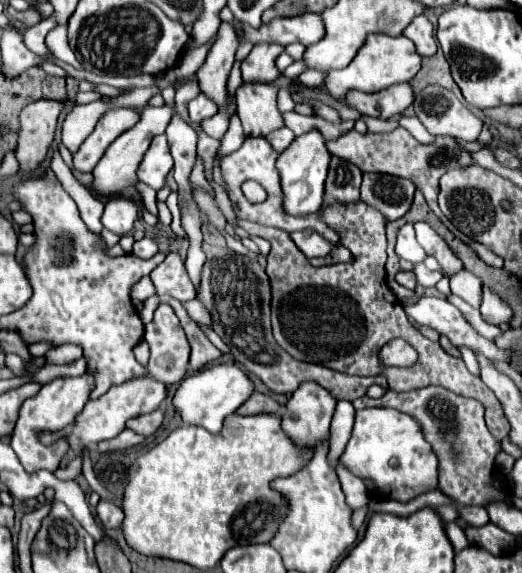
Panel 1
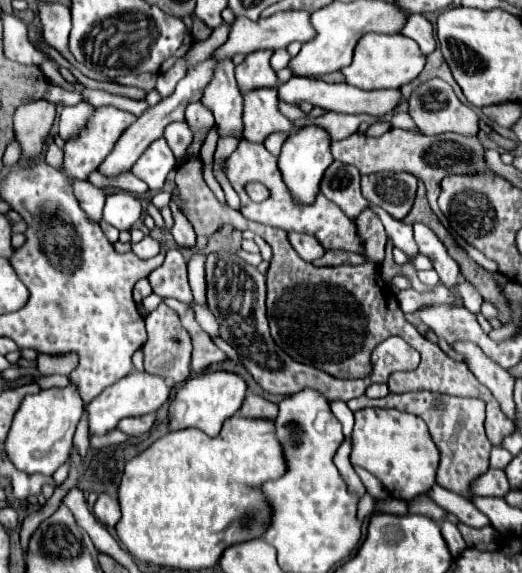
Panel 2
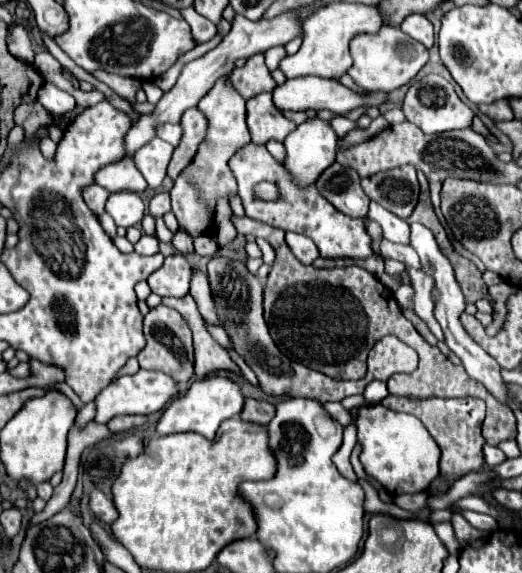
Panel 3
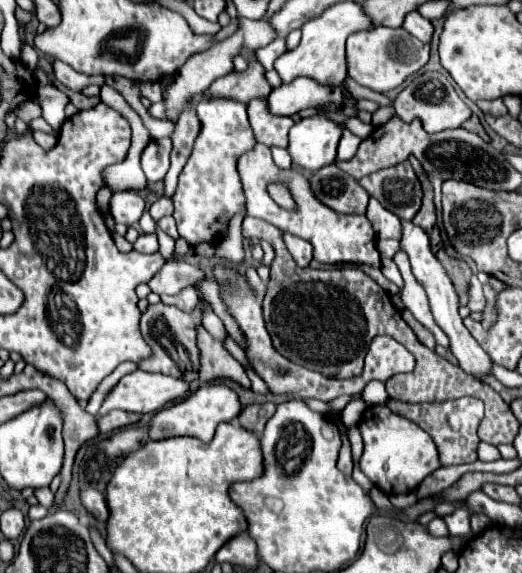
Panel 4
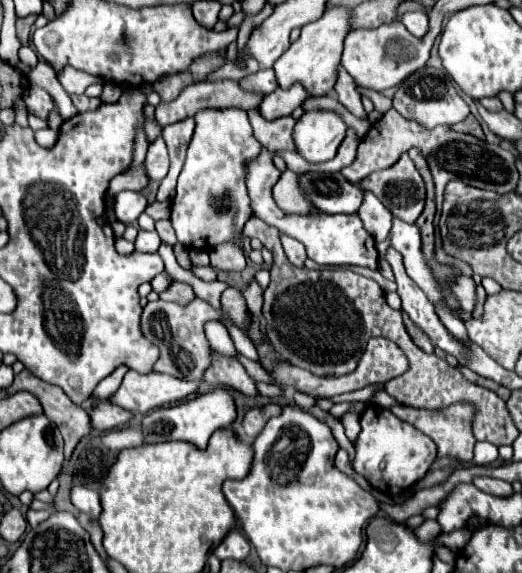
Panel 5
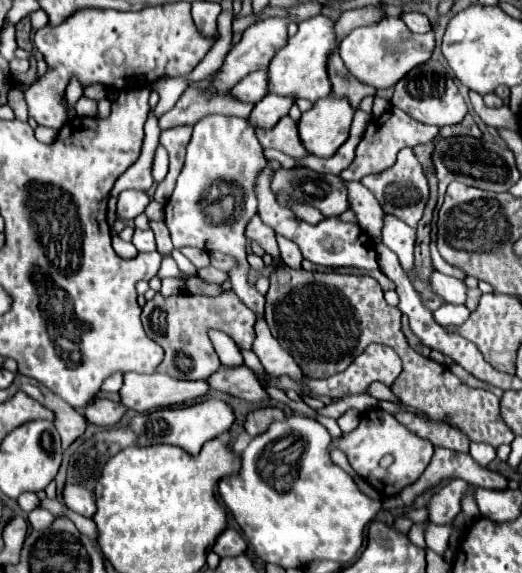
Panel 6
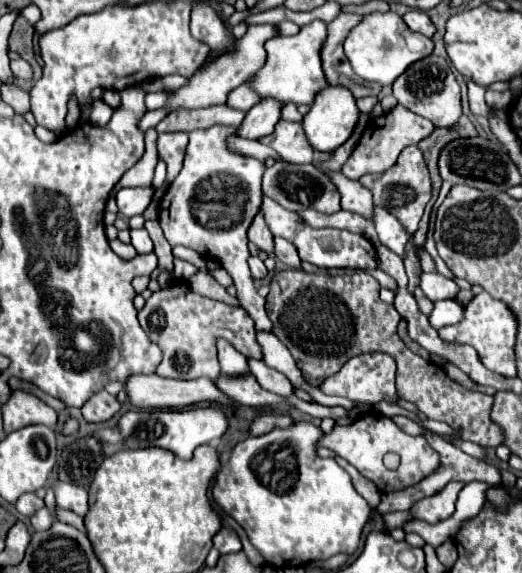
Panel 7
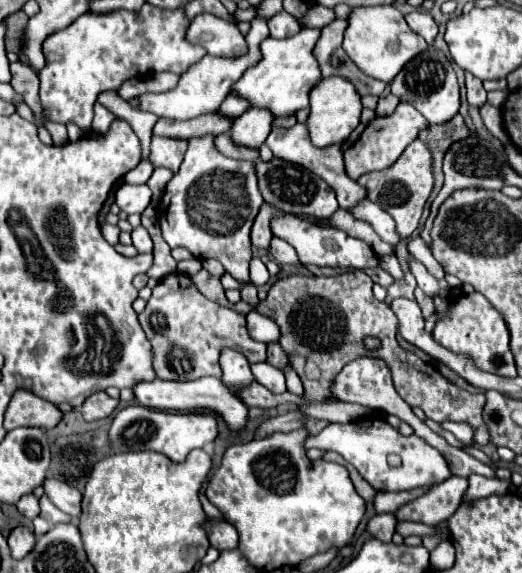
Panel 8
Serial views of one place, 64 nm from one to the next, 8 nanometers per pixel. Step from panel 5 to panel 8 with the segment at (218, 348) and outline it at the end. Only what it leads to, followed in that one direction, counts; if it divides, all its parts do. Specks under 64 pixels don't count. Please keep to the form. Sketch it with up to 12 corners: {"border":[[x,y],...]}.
{"border":[[242,352],[220,356],[222,382],[242,390],[256,380]]}

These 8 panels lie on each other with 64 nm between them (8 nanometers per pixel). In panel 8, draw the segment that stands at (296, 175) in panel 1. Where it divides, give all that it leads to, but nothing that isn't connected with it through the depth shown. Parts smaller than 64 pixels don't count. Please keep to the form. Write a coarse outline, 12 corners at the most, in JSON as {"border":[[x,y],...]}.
{"border":[[342,76],[310,94],[312,144],[324,148],[360,124],[360,94]]}

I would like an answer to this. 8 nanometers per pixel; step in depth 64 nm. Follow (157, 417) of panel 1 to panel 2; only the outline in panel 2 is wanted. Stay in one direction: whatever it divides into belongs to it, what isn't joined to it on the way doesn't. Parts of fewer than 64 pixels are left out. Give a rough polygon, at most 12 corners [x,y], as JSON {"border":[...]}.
{"border":[[154,414],[124,418],[118,430],[140,436],[154,424]]}

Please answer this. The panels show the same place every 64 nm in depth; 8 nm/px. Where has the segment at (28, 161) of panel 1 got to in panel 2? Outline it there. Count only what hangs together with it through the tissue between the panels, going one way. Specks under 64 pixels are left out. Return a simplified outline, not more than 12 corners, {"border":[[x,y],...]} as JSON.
{"border":[[46,100],[22,104],[14,132],[24,158],[36,158],[56,118]]}

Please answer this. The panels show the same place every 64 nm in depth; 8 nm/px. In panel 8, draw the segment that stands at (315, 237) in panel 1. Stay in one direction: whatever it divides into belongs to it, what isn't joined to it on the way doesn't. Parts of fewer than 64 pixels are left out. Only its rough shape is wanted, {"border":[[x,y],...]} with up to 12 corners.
{"border":[[272,238],[270,254],[284,264],[298,264],[292,246],[280,238]]}

